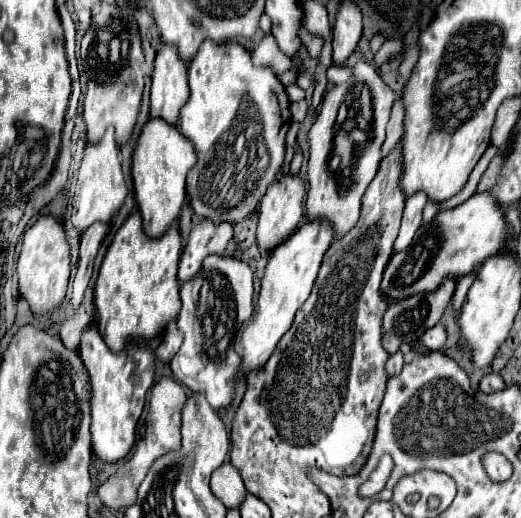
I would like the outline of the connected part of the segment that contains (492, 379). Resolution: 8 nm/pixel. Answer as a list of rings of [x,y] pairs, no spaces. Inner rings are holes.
[[[489,373],[489,375],[485,375],[485,377],[481,379],[481,383],[479,383],[479,389],[481,389],[483,393],[501,391],[503,387],[505,387],[505,383],[503,383],[501,373]]]

